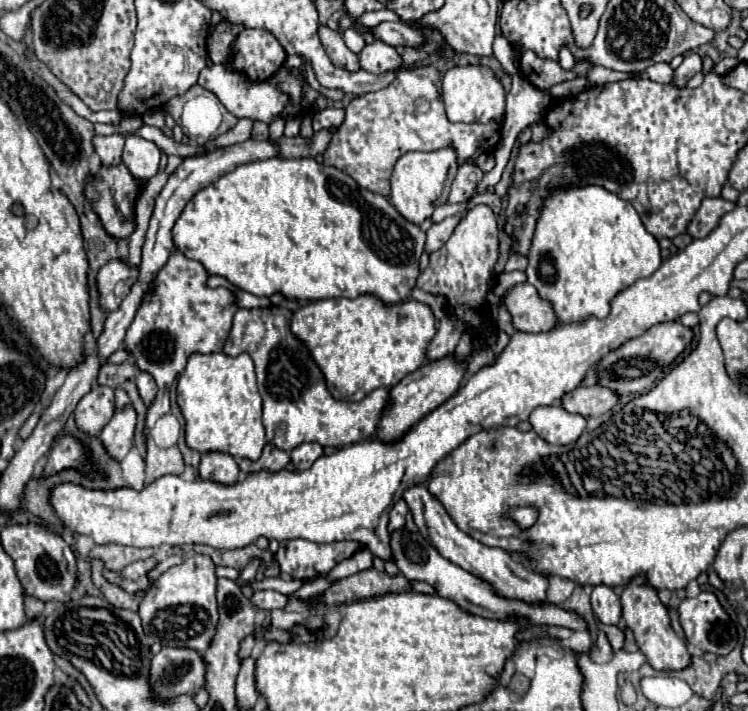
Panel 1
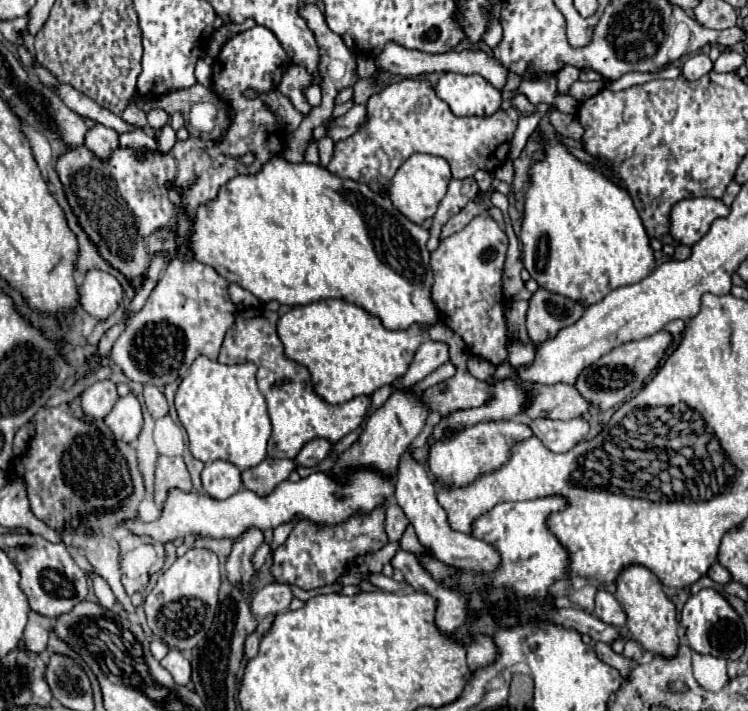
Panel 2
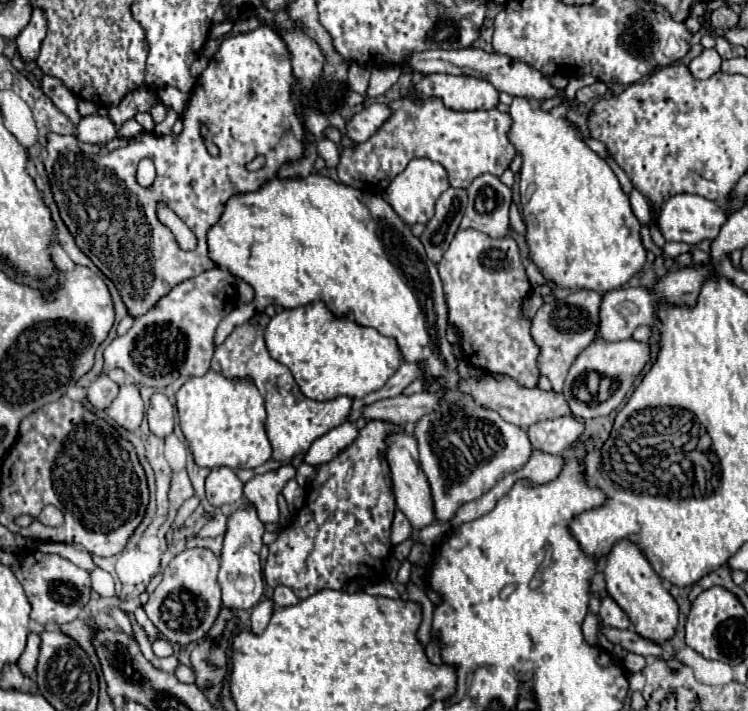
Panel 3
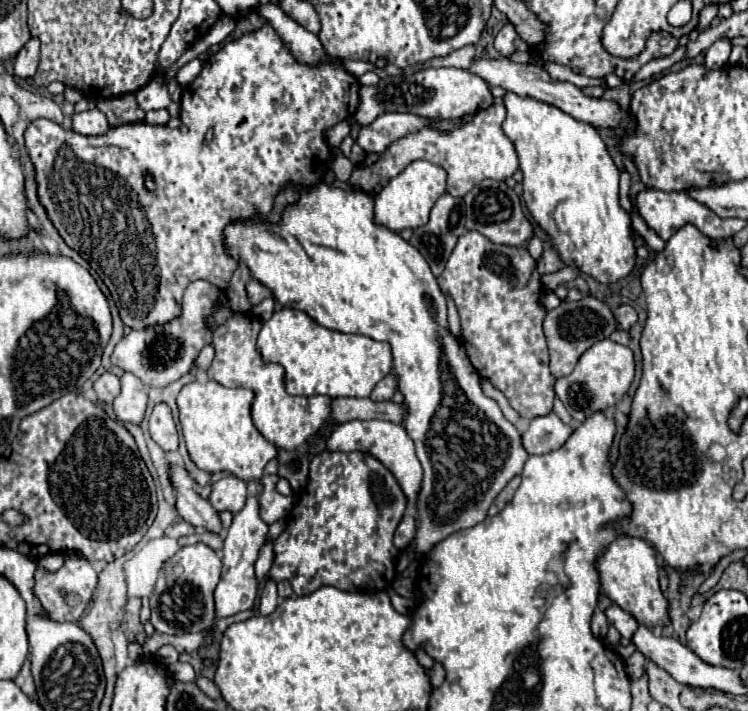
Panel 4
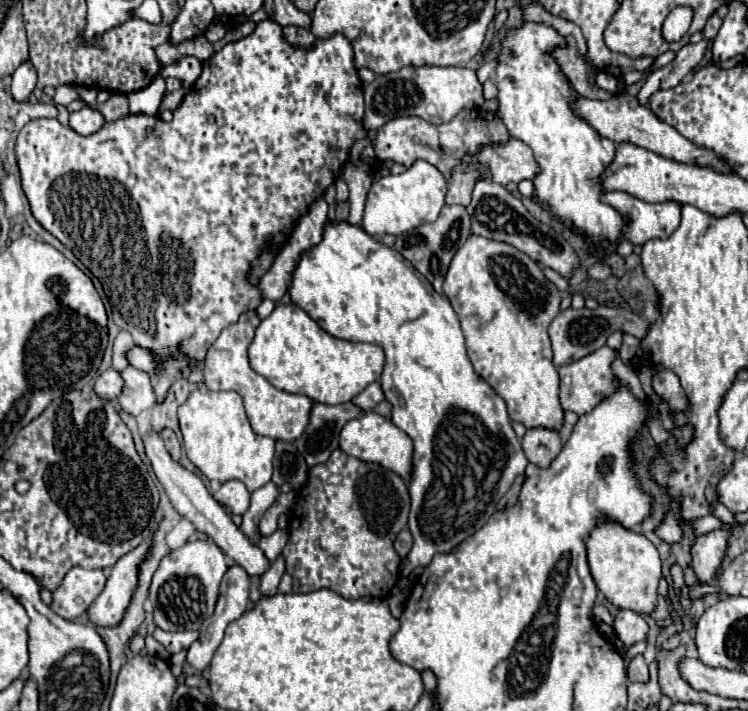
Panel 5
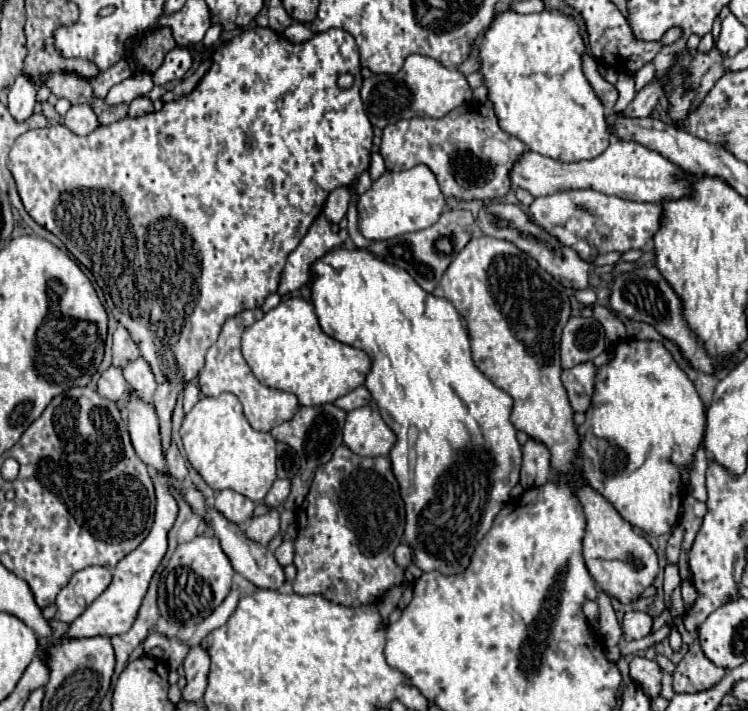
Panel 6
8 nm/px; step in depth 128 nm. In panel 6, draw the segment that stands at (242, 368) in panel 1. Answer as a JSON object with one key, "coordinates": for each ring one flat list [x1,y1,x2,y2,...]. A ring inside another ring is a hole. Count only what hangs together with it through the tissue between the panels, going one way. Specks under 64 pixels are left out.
{"coordinates":[[230,392,198,400,198,404,186,414,180,434,188,462,216,492,228,488,252,502,262,502,278,478,276,440,270,432,258,432,246,422,240,400]]}

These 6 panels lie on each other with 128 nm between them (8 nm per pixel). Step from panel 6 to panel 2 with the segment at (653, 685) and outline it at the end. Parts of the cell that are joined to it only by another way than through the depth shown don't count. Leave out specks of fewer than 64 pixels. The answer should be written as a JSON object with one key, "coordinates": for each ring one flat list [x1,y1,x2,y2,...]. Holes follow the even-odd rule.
{"coordinates":[[628,640,626,642,626,646,624,646,624,652,622,652,626,658,630,658,630,660,634,660,634,662,638,662,640,658,642,658,642,654,644,654,644,648,638,644,638,642,634,642,634,640]]}

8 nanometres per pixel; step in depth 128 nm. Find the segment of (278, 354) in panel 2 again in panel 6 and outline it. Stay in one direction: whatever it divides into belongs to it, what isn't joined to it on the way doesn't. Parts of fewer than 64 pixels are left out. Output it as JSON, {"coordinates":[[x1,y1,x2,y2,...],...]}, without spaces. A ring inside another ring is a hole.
{"coordinates":[[256,308,244,310,244,312,228,318,226,324,222,326,218,340,210,346,210,350,206,354,206,366,202,368,202,376,198,376,198,378,200,378,200,388,202,388,204,396,218,396,220,392,236,394,238,400,242,402,244,416,250,422,250,426,254,430,270,432,274,426,278,426,278,424,282,424,294,416,294,412,298,410,298,398,290,392,274,390,274,388,260,384,240,354,240,338,242,338,244,328,254,324,262,316,264,316,264,312,261,308]]}

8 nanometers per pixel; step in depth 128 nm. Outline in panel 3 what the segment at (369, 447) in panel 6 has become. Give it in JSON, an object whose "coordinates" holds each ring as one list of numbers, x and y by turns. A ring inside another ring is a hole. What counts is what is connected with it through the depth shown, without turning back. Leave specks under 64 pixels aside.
{"coordinates":[[344,422,336,428,332,428,330,432,326,432,324,436,320,436,308,450,304,462,318,466,324,462,334,460,340,452,344,452,358,436,358,428,352,422],[390,432,386,438,386,462,392,470,394,476,394,496,396,496,396,506,406,514,406,518,412,522,414,530,420,530,428,524,434,522,434,510,432,510,432,498,430,498,430,486,428,480,420,468,418,462,418,446,416,438,406,432]]}

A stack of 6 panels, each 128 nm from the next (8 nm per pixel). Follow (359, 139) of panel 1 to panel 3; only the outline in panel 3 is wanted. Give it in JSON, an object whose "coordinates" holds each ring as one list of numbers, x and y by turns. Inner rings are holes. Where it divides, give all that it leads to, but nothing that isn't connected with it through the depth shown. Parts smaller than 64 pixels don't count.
{"coordinates":[[404,98,392,102,390,108,392,118,368,142,356,144,352,150,342,150,336,170,344,184,360,188,362,192,382,194,412,158,428,158,446,168,452,188,468,188,476,176,488,172,502,176,516,156,516,150,506,136,512,118,496,108,456,112,434,98,424,102,410,102]]}

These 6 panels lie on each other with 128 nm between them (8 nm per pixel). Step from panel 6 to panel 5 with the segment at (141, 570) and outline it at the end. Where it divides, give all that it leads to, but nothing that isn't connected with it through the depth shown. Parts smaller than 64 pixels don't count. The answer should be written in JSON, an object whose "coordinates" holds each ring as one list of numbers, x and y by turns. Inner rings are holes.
{"coordinates":[[150,536,148,540,144,540,132,552,124,554,114,564,112,574,106,582,106,588,86,610,90,624,106,626,106,628,114,628,116,624,120,624,120,620,124,618,124,612,128,610,128,604,132,602,134,590,138,584,140,566,148,558,152,544,154,544,154,540]]}

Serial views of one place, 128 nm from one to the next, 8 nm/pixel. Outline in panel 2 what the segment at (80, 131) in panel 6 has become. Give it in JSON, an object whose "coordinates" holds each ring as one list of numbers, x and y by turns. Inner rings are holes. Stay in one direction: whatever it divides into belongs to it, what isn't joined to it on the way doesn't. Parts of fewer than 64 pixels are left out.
{"coordinates":[[94,124,86,132,84,142,98,158,110,158,110,154,118,148,118,132,112,128,106,128,102,124]]}

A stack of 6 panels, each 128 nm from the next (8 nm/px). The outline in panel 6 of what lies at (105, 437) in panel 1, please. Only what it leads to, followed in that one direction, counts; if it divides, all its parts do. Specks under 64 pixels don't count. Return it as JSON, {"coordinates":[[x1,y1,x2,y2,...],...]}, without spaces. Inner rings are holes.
{"coordinates":[[142,356,124,368,124,378,128,380,130,392,138,394,146,402,152,400,152,394,156,390,156,380,154,380,152,370,148,368,148,362]]}

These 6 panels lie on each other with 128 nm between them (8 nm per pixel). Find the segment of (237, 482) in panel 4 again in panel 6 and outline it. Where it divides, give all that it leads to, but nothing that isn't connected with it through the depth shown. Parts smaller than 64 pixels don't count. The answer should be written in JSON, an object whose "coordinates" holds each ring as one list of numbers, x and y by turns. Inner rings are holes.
{"coordinates":[[220,490,216,496,216,510,230,522,242,526,252,518,254,502,234,490]]}

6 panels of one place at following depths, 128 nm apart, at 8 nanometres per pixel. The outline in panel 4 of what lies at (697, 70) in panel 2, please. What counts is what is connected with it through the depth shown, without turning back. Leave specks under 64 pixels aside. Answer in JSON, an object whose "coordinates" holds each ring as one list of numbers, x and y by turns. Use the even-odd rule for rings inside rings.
{"coordinates":[[730,38,716,40,716,44,712,44,704,54,704,66,710,68,710,70,726,68,730,52,732,52,732,40]]}

